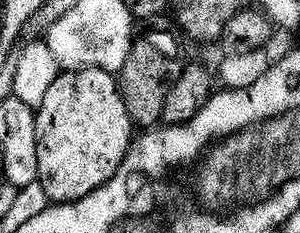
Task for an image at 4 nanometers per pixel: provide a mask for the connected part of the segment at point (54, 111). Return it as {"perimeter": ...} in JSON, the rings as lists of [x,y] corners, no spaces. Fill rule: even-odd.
{"perimeter":[[[70,69],[58,72],[51,87],[47,87],[47,95],[43,95],[43,103],[36,106],[35,112],[37,180],[43,185],[48,200],[53,203],[78,201],[83,195],[98,189],[103,182],[109,181],[127,155],[135,137],[135,126],[121,97],[118,78],[106,69]]]}

